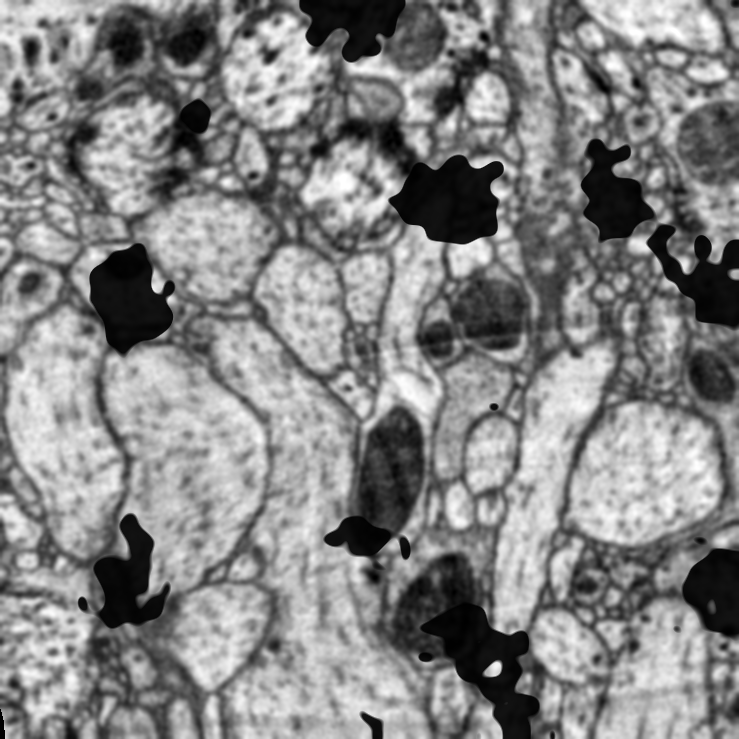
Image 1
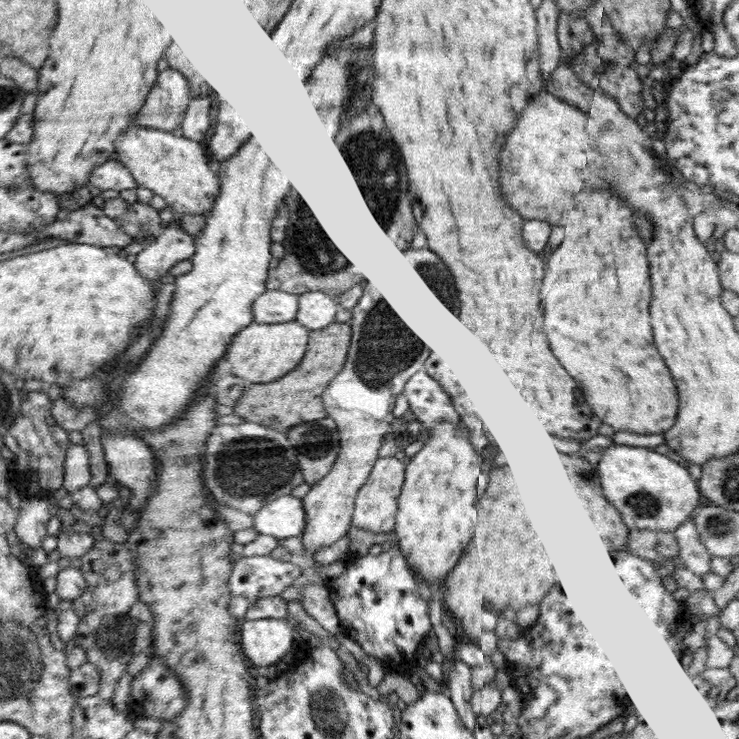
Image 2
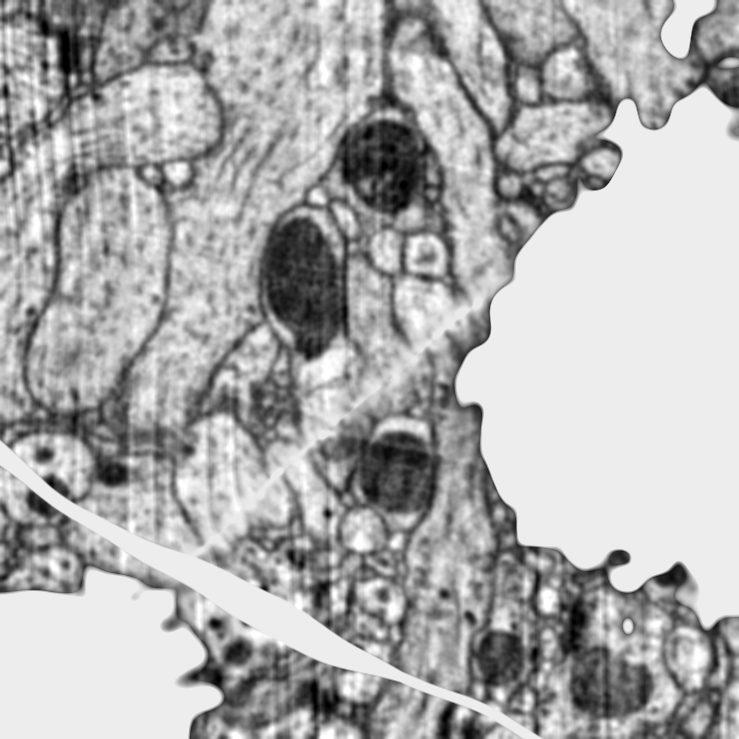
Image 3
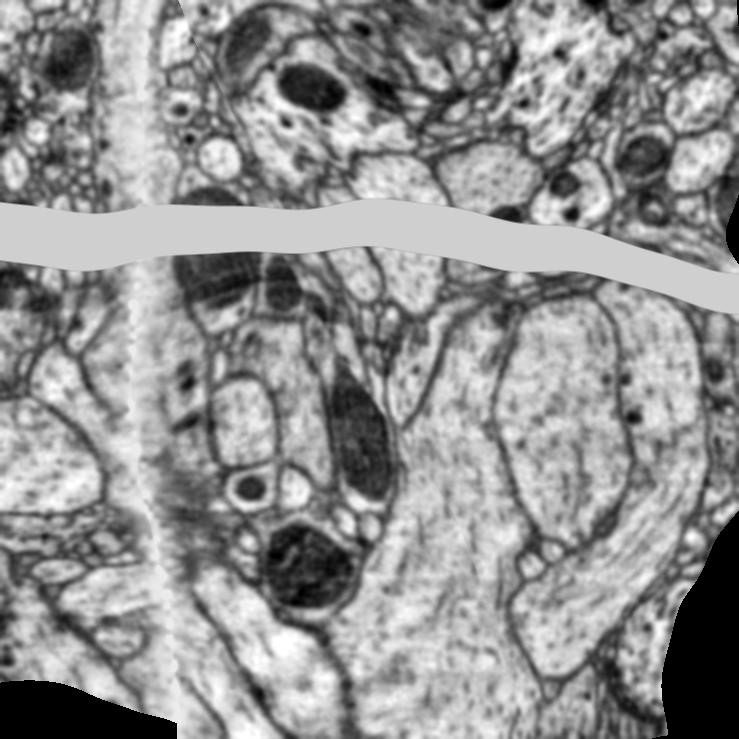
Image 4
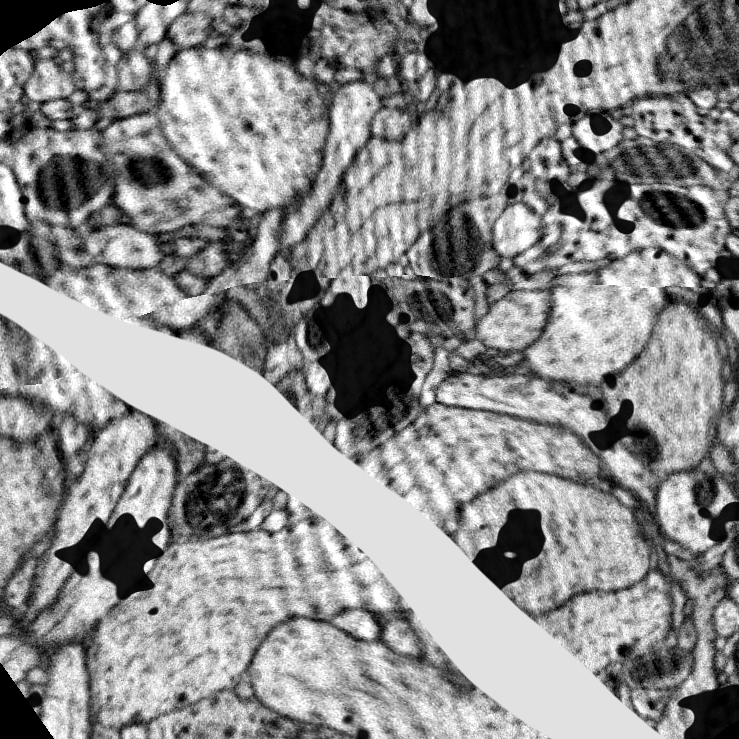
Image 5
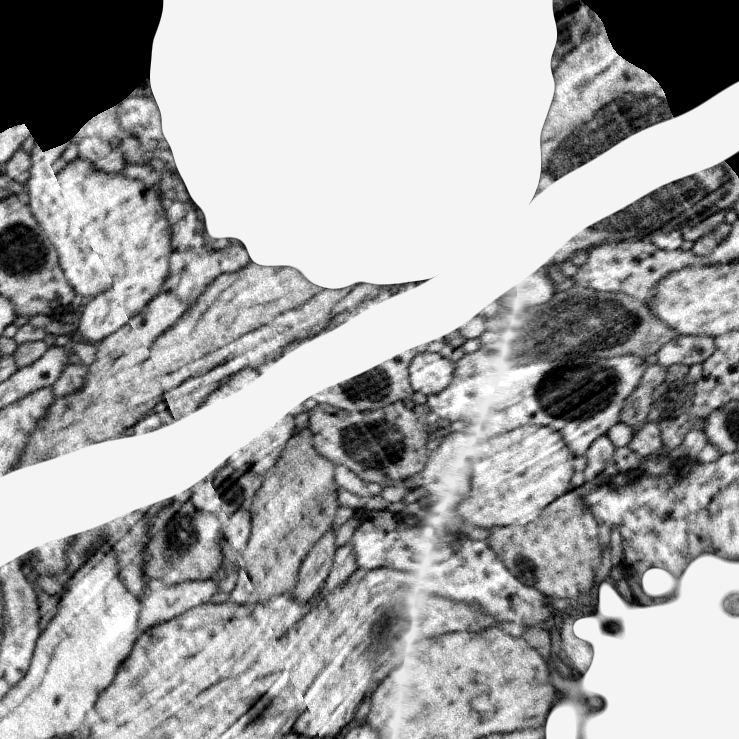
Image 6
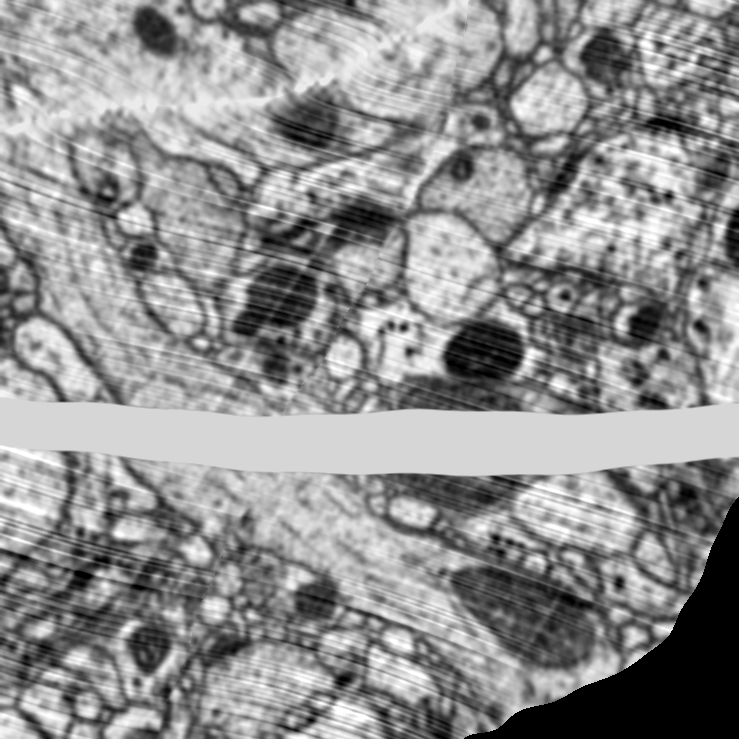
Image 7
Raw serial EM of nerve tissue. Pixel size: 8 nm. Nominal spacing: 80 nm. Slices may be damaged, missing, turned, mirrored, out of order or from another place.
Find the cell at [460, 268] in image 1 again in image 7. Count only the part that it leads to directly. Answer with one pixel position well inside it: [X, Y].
[343, 357]

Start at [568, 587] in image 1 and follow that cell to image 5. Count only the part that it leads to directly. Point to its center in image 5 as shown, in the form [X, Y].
[349, 119]

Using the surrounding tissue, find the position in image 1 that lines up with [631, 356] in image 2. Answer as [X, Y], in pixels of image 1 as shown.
[157, 432]

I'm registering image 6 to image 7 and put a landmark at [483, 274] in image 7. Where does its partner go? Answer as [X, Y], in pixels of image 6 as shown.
[558, 467]

